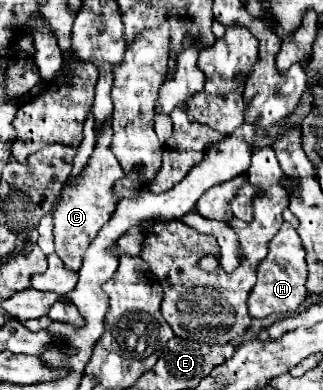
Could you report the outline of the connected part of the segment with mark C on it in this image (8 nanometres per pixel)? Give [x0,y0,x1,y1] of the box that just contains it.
[52,122,124,270]

